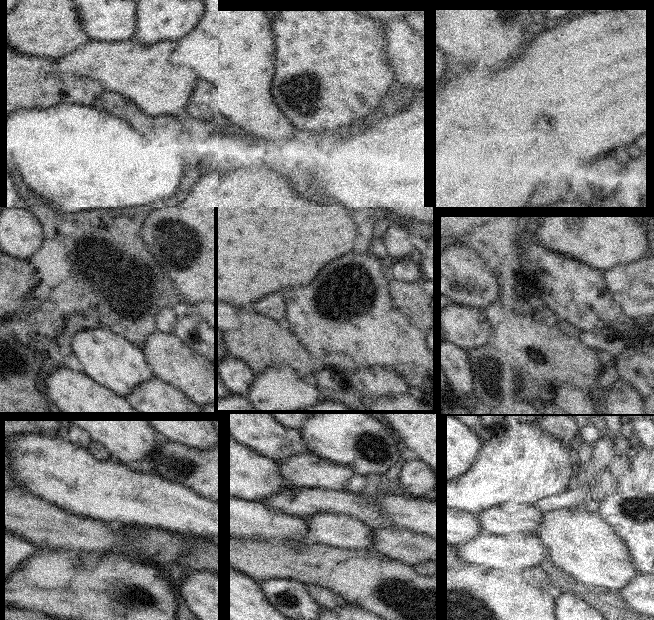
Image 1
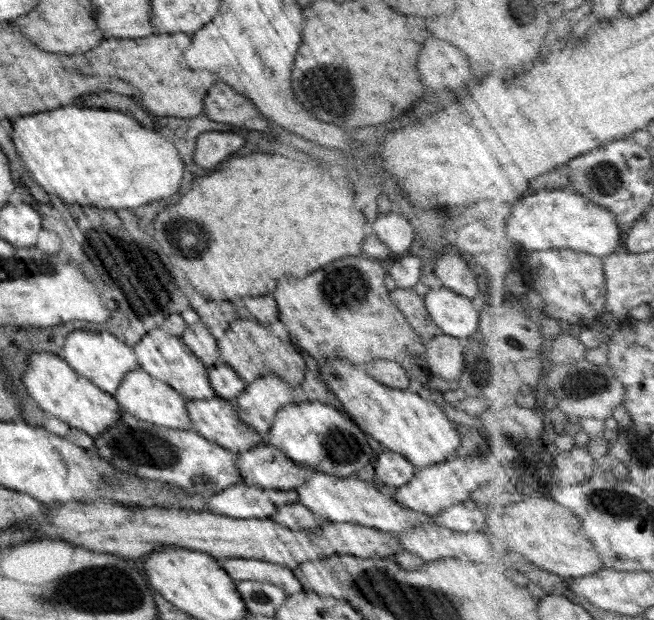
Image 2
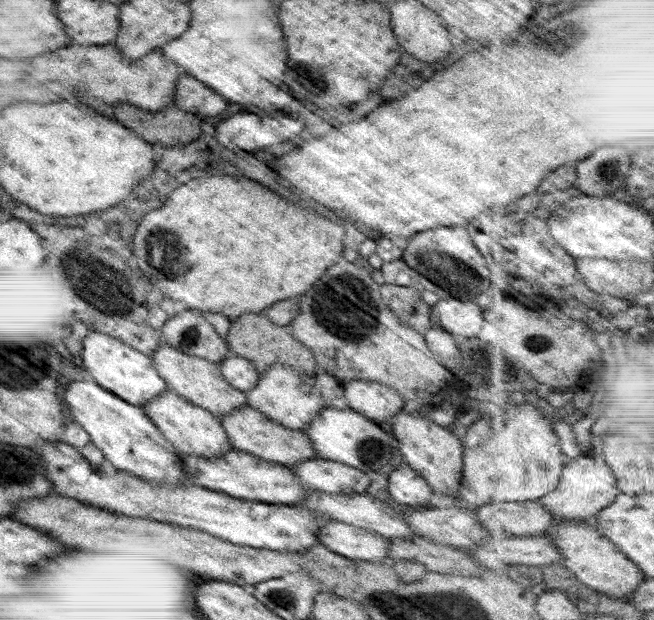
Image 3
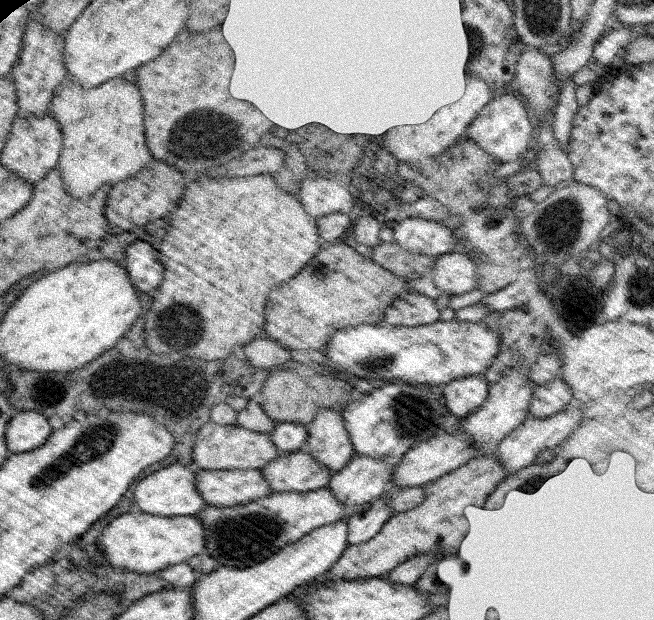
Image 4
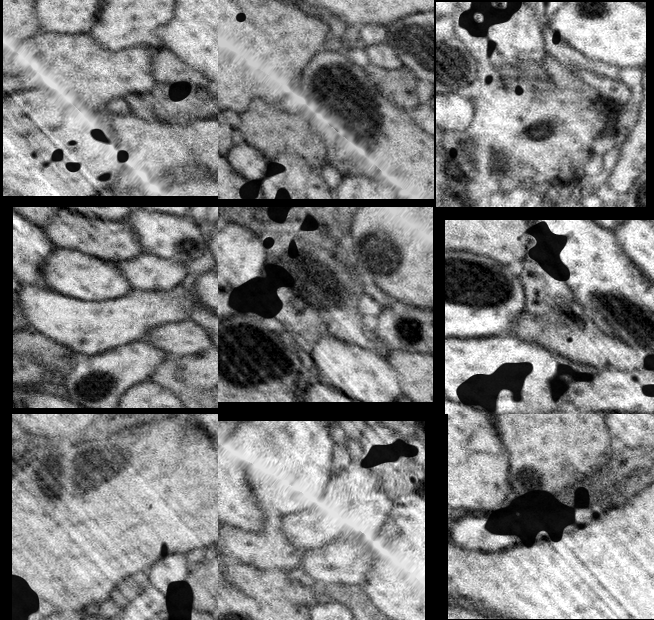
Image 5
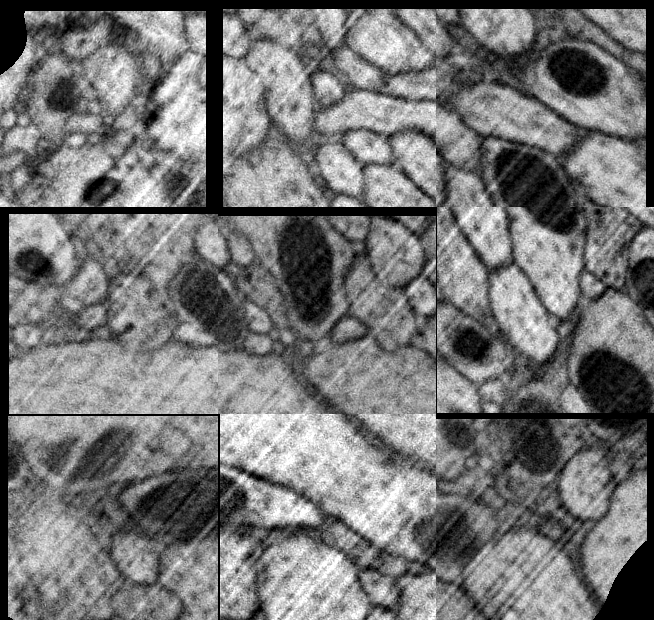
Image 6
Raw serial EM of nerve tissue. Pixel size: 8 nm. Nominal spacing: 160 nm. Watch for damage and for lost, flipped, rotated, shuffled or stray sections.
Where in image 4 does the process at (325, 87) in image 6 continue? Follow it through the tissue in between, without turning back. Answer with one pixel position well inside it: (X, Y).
(463, 399)

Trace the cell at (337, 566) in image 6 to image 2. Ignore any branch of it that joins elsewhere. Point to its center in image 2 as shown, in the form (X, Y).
(251, 45)

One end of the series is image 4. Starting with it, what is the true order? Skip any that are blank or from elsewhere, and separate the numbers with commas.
4, 2, 1, 3, 5, 6

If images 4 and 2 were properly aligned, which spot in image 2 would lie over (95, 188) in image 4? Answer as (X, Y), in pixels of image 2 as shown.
(222, 70)

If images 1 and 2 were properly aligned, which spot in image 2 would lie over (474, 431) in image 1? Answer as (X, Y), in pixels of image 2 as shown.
(457, 429)

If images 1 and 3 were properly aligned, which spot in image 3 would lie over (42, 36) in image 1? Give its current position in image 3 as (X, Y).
(41, 36)

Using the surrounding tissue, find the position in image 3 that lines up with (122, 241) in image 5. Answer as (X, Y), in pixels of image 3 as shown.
(322, 449)

